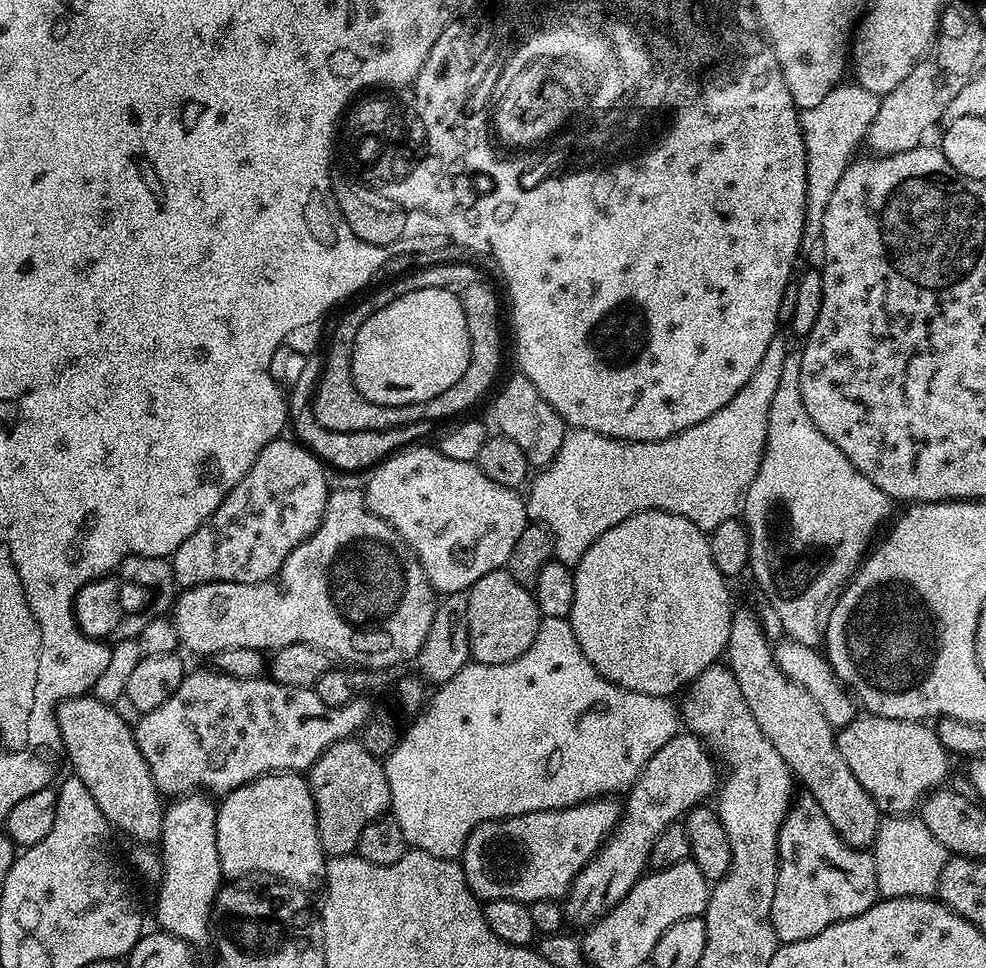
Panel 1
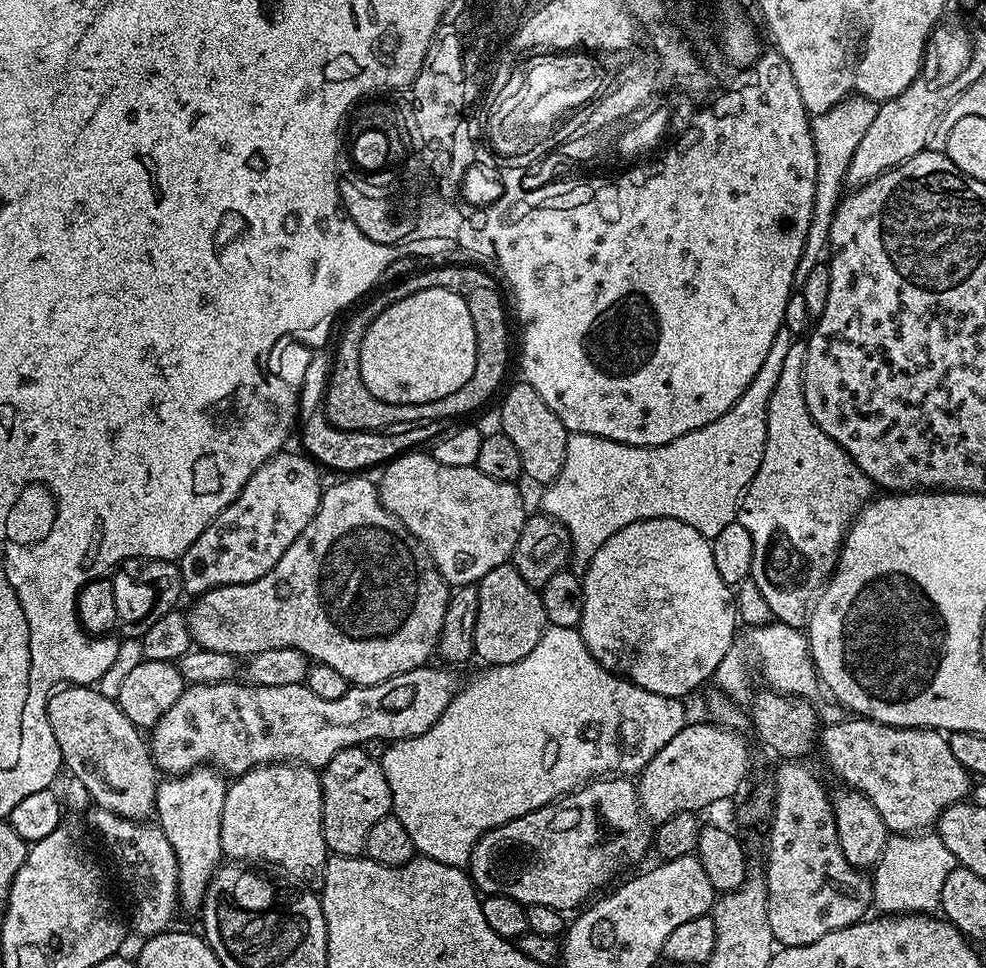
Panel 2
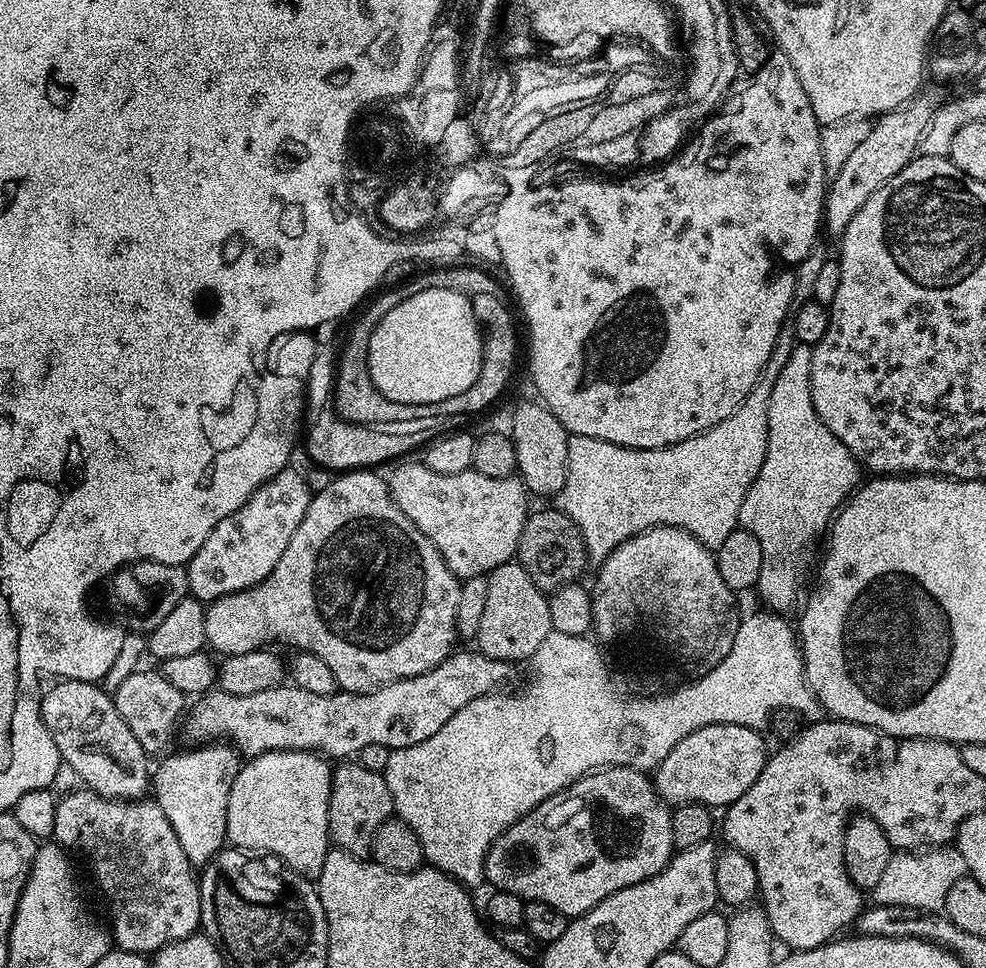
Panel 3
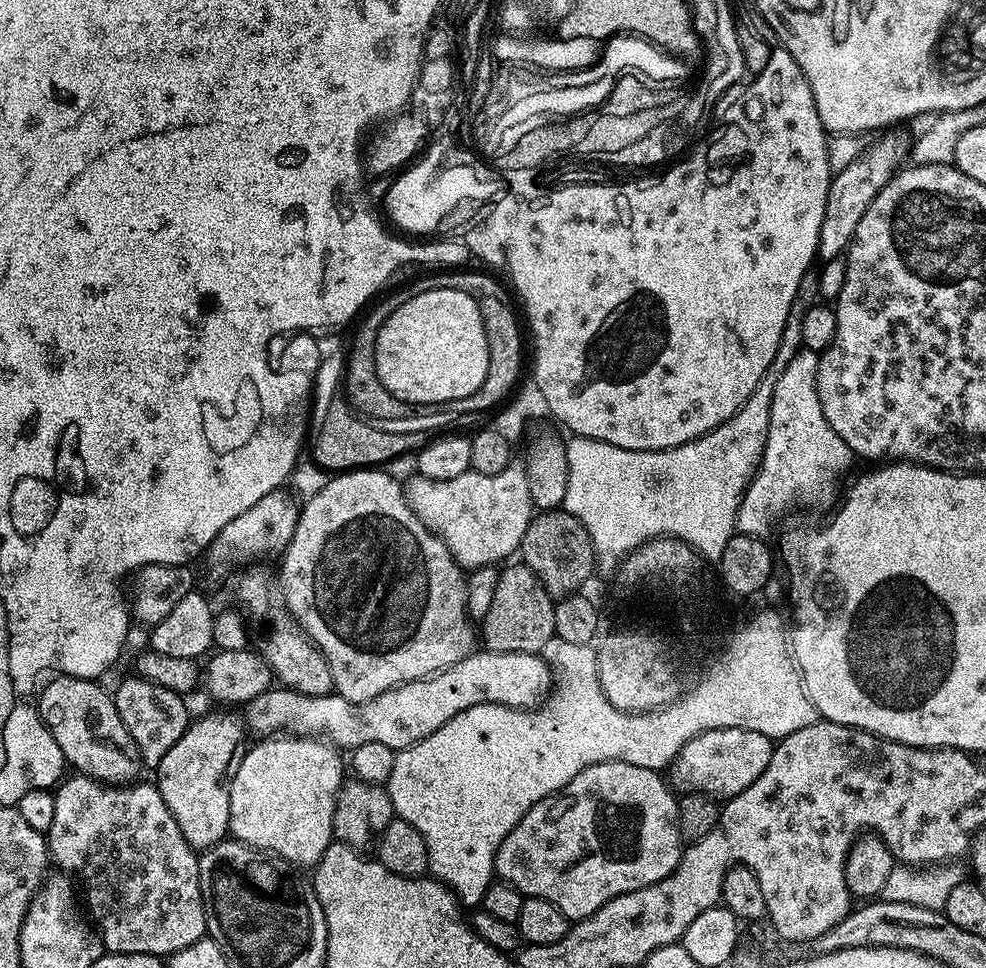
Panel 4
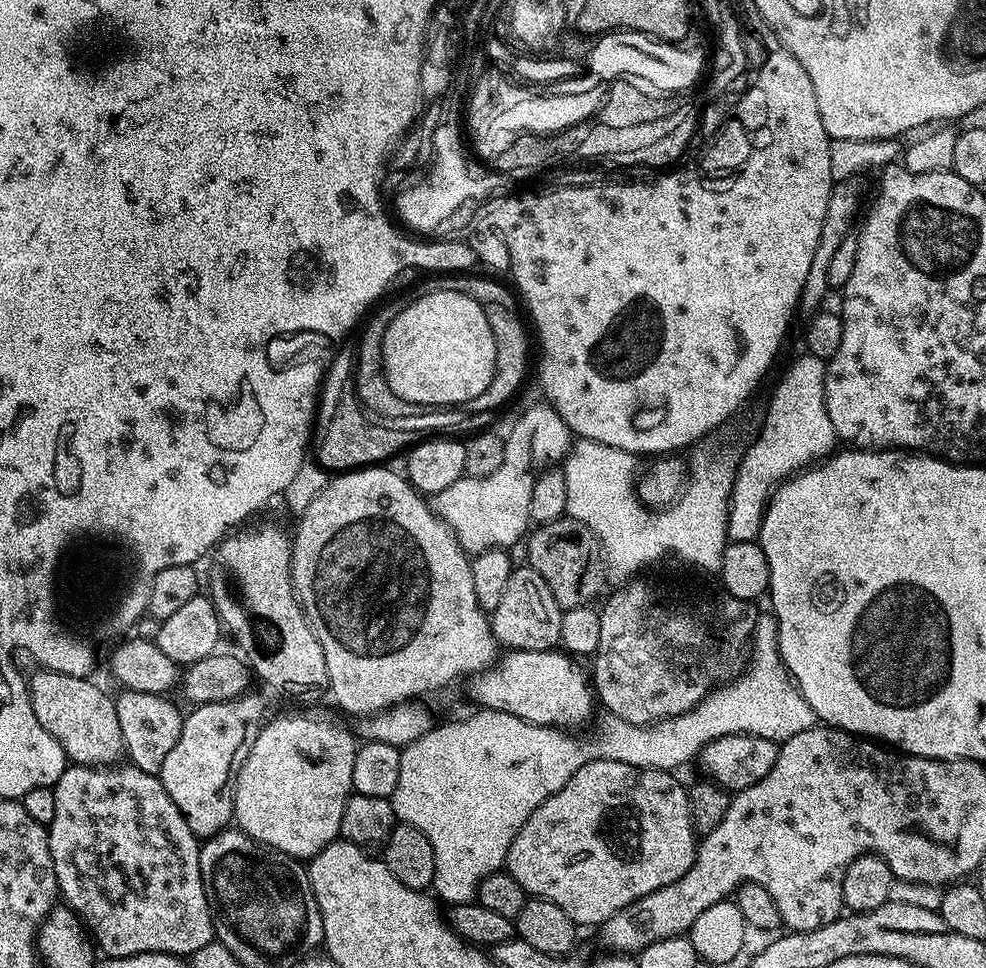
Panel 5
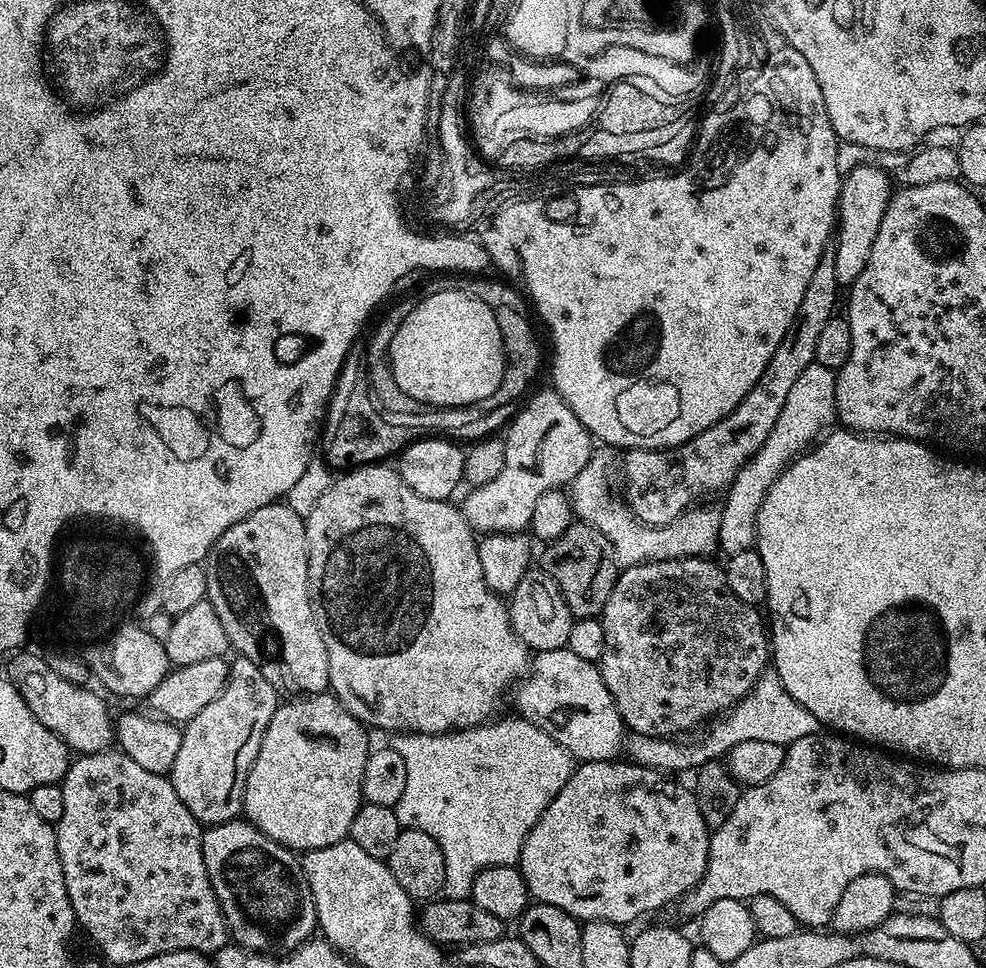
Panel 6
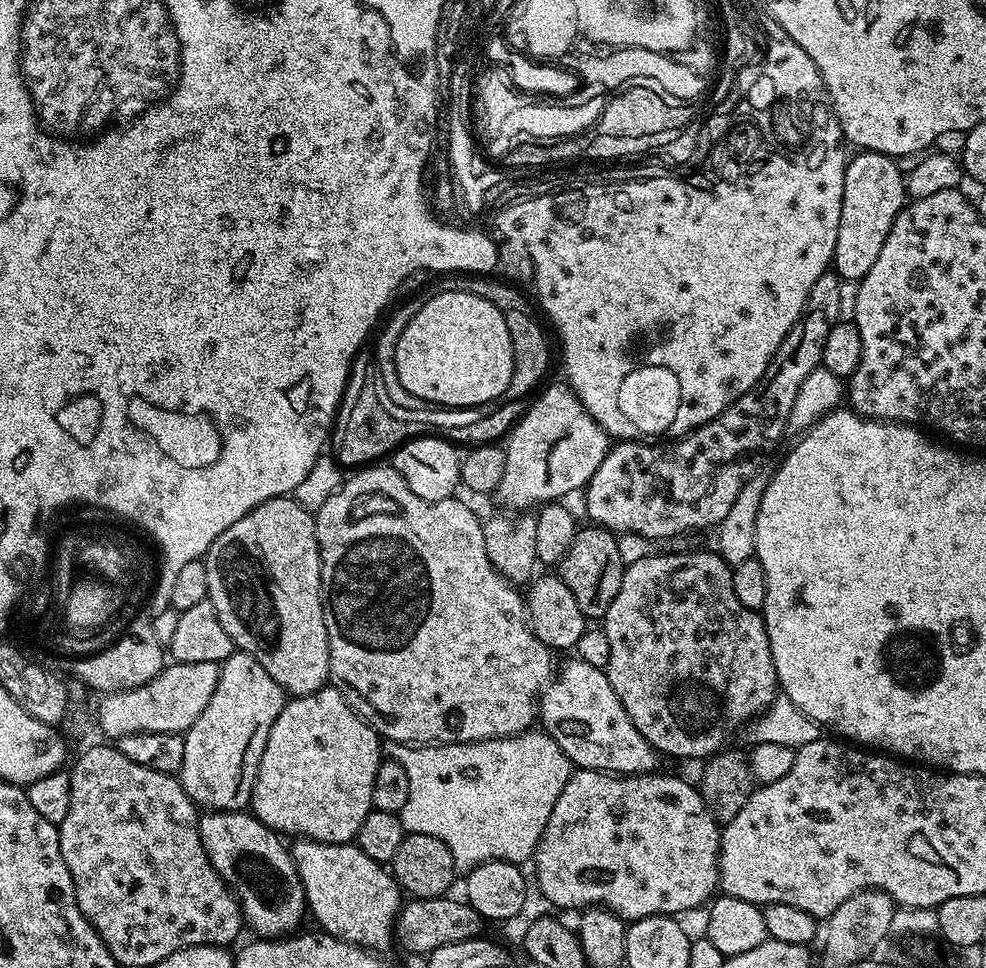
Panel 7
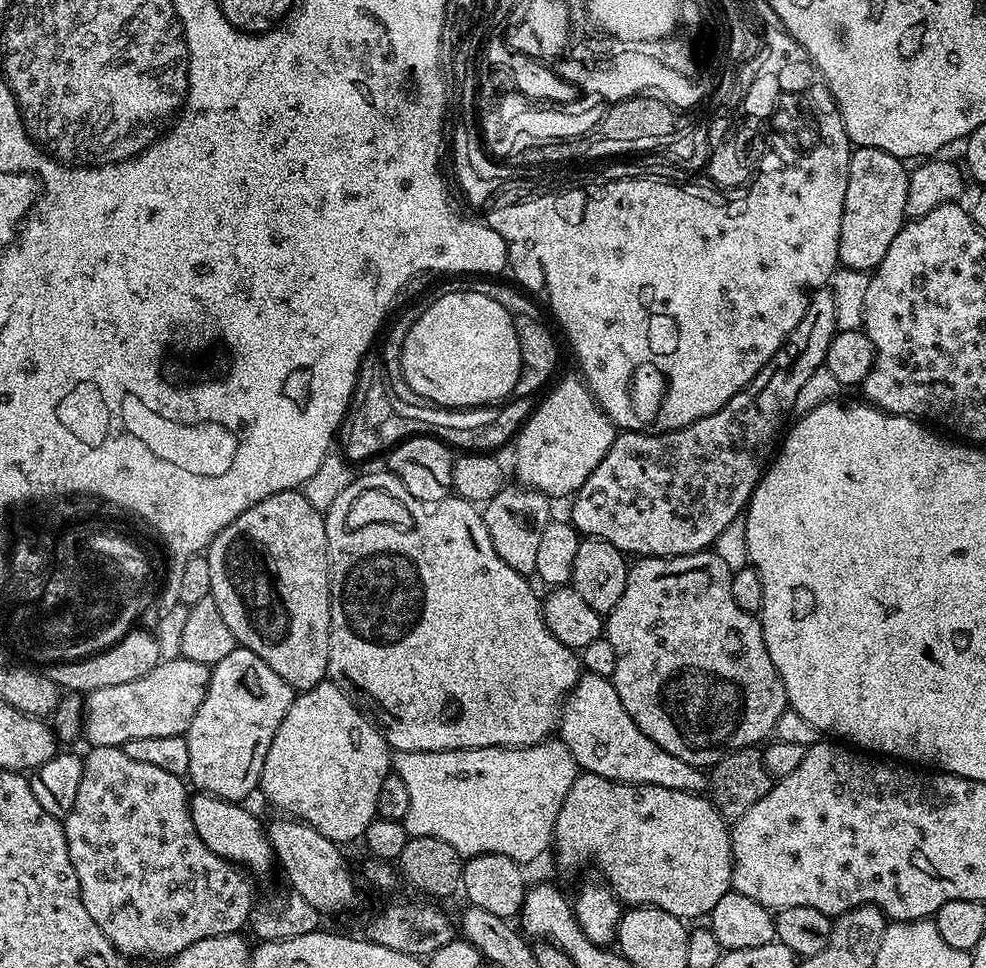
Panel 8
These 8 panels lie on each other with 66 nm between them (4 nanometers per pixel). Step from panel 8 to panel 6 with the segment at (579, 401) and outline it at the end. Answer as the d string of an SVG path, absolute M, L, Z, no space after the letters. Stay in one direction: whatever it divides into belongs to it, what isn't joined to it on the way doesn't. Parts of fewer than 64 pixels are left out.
M545 386L541 392L535 392L531 393L532 401L517 411L506 429L506 462L502 474L498 474L494 482L472 488L464 500L462 515L477 533L527 529L532 522L534 502L538 502L542 494L571 485L594 455L592 433L578 420L574 410L555 388Z

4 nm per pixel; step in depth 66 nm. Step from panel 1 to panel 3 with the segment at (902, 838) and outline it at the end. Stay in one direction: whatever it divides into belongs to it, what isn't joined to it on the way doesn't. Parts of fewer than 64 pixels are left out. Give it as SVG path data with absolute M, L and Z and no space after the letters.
M952 846L933 847L931 850L897 851L886 862L878 886L870 889L875 903L882 907L902 907L916 914L940 914L944 911L946 894L954 882L968 876L966 858Z

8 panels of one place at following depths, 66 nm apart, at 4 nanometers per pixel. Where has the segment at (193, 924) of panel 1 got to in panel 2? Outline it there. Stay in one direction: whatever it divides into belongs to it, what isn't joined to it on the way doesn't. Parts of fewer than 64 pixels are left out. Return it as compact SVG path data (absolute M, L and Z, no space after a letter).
M211 766L169 775L156 785L154 816L170 846L174 846L178 862L178 904L181 909L203 909L204 895L212 876L225 859L222 850L222 806L226 802L228 785L229 781Z

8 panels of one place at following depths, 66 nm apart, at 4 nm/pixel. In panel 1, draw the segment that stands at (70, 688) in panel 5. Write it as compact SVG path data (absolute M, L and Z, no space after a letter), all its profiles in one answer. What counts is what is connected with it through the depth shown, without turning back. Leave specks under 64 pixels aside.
M85 694L83 696L71 696L68 700L63 700L61 704L56 708L56 721L58 722L58 730L60 731L60 740L64 743L63 755L72 763L71 771L78 777L81 782L86 786L86 790L90 790L90 794L94 794L94 802L98 802L98 810L102 810L102 814L108 820L108 823L112 825L113 829L117 833L125 832L130 839L136 840L132 842L139 842L144 846L152 846L160 839L160 831L162 830L162 822L164 821L165 805L162 803L162 797L156 788L156 783L152 777L152 771L150 770L146 758L142 758L142 750L138 750L138 742L136 741L136 733L131 723L127 724L122 717L116 713L117 709L111 704L104 704L101 700L96 699L95 695Z

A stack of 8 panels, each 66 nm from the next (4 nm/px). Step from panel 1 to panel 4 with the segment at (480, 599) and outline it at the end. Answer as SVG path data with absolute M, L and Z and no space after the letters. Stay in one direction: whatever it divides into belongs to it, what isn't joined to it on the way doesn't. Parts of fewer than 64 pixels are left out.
M522 562L500 568L498 587L490 610L482 618L482 644L489 652L543 653L546 642L556 635L554 610L556 605L542 582Z

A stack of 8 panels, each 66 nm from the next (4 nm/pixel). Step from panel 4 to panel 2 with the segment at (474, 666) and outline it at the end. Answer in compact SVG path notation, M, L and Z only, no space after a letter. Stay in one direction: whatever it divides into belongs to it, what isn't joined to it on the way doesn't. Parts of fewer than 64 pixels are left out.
M425 666L406 674L398 674L386 682L349 687L342 698L318 698L307 683L294 686L258 686L247 682L226 684L188 684L182 698L166 710L166 714L150 729L152 760L164 774L189 772L191 768L211 766L223 770L229 777L244 775L264 764L299 764L323 770L338 750L358 748L372 741L391 742L426 734L450 706L458 691L451 667Z

